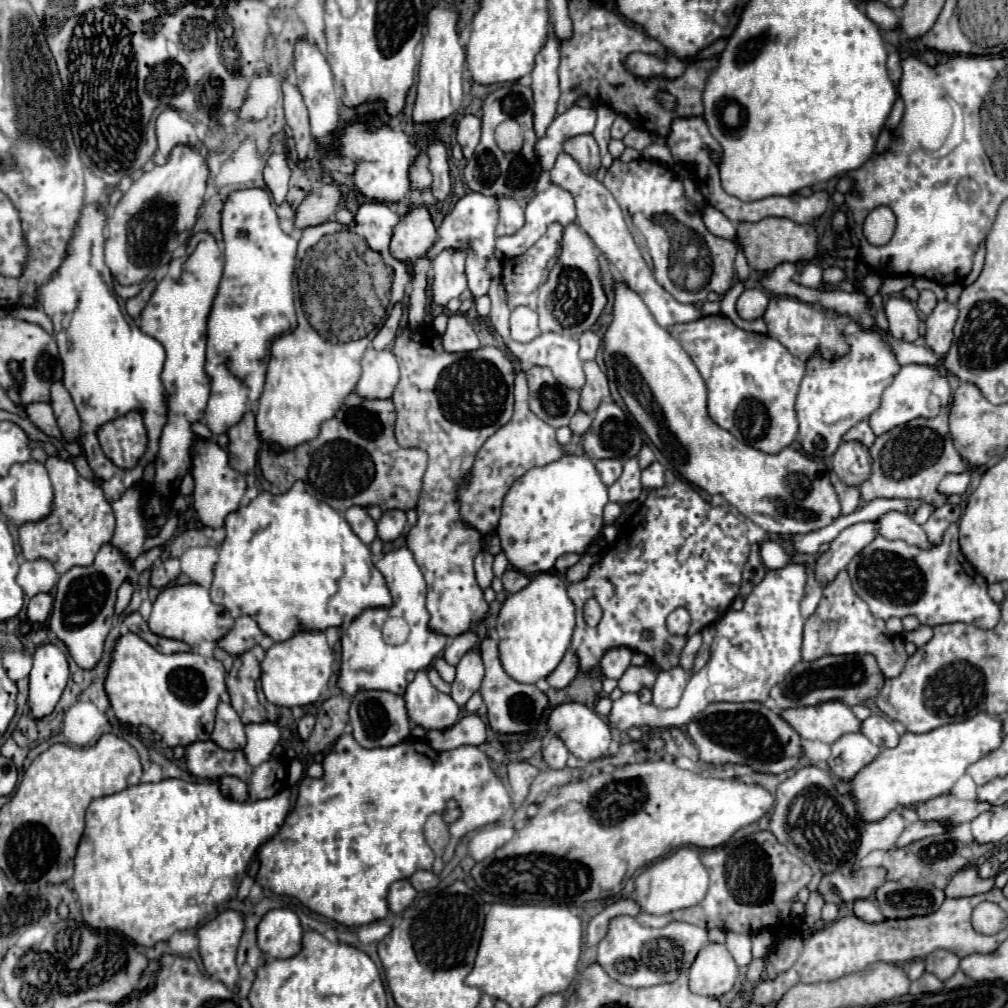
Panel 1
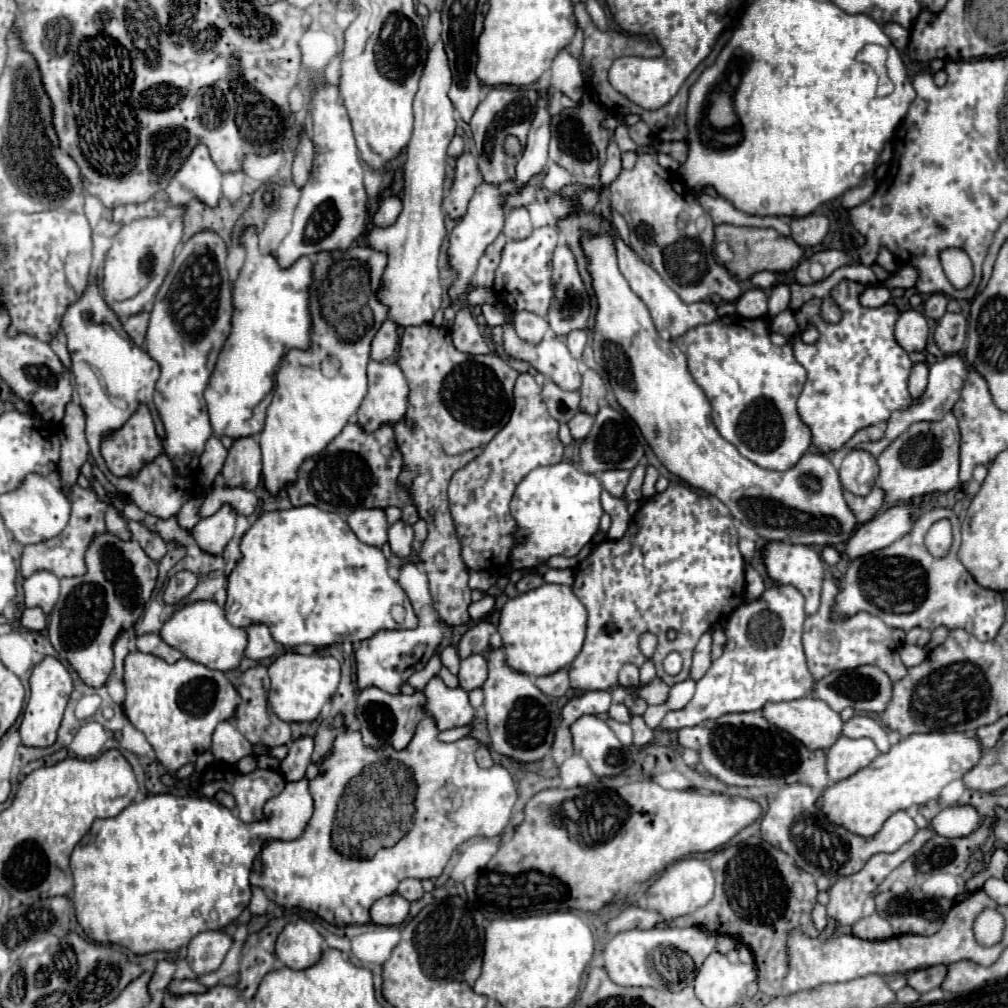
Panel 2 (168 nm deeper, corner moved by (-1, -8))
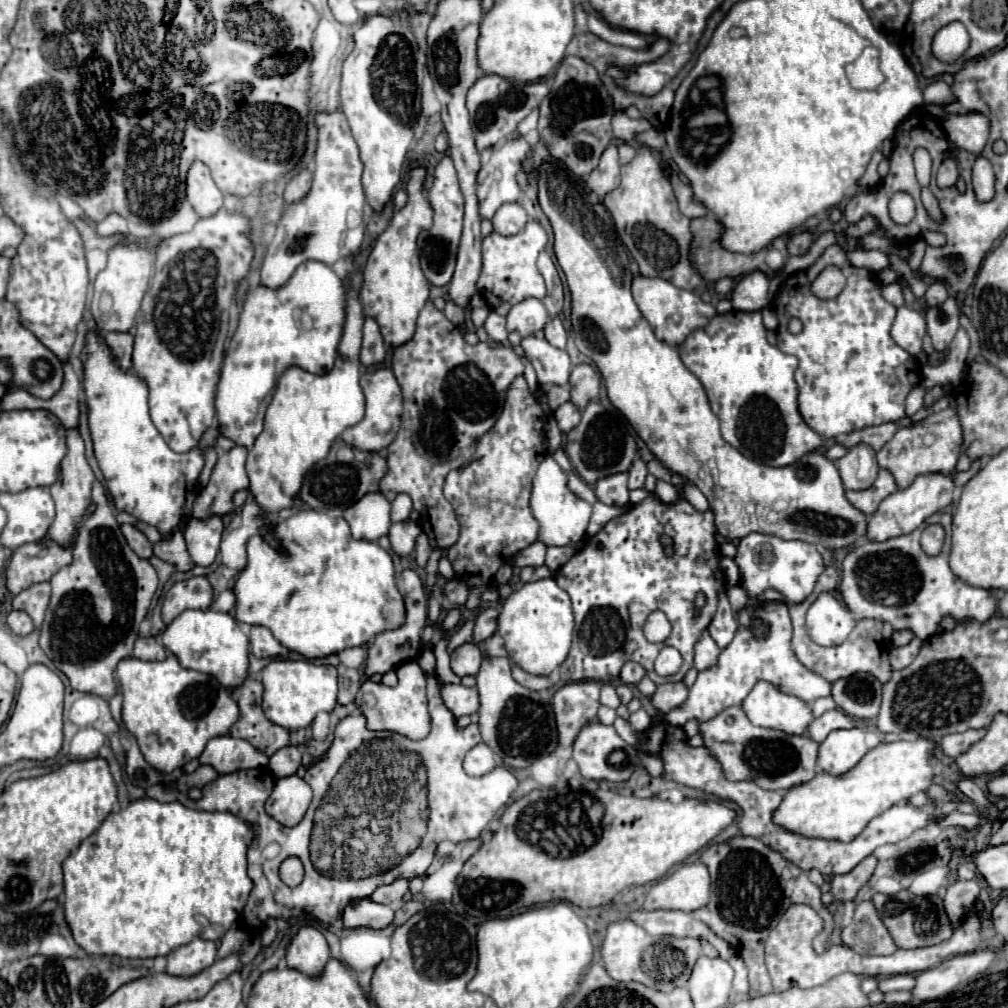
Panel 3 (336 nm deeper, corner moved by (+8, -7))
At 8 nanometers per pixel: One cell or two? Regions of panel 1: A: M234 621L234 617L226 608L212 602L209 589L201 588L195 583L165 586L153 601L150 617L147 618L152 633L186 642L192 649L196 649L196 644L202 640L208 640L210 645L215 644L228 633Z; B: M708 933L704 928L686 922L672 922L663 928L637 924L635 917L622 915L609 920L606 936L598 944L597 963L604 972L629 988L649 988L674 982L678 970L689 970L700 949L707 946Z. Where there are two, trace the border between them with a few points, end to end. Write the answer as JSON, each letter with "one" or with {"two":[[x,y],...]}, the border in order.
{"A":"one","B":"one"}

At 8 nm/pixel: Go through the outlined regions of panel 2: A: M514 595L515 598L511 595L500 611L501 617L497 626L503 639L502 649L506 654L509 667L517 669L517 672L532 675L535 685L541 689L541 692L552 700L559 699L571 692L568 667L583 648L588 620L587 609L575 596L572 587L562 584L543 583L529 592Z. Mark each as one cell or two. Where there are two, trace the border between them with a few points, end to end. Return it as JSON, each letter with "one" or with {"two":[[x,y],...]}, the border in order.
{"A":{"two":[[567,669],[561,668],[553,673],[534,677]]}}

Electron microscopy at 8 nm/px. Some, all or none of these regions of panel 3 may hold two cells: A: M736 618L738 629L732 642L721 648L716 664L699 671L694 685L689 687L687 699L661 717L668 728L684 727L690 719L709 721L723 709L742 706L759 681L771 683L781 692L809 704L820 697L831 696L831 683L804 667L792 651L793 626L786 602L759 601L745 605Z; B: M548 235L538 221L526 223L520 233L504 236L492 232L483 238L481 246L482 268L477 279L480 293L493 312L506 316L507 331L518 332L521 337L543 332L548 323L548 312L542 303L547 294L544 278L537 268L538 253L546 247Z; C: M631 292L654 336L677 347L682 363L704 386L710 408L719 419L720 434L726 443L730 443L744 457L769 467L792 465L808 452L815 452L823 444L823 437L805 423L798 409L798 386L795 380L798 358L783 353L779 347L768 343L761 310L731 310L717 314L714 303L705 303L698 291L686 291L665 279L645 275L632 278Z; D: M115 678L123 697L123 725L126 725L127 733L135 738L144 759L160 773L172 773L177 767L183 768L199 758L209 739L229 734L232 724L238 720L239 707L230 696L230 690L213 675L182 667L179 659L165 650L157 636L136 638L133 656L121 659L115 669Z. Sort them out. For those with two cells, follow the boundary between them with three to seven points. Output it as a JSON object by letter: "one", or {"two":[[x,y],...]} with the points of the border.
{"A":"one","B":{"two":[[541,300],[532,297],[525,298],[516,303],[506,315]]},"C":{"two":[[716,313],[704,326],[699,326],[692,330],[676,346]]},"D":{"two":[[168,653],[162,660],[147,660],[132,656]]}}

